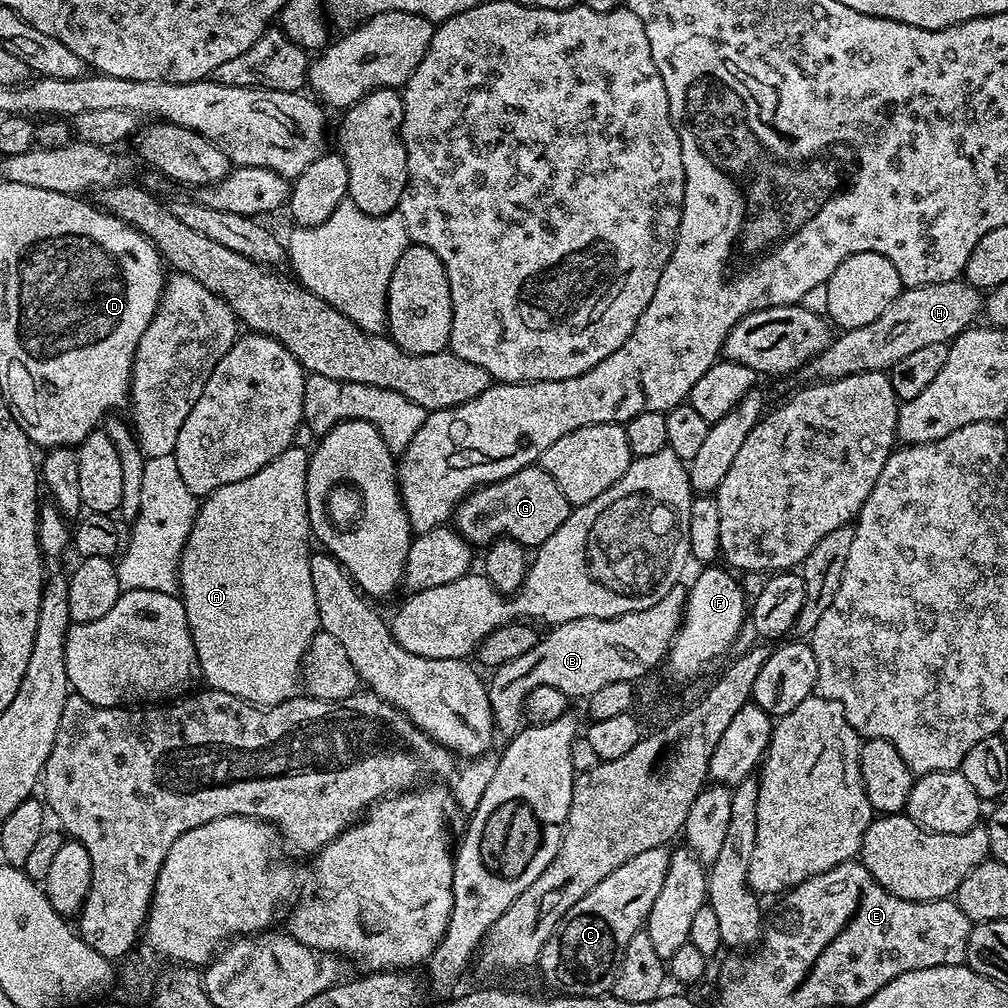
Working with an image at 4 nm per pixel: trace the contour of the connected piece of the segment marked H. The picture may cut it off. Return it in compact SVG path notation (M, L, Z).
M963 279L951 280L950 282L938 282L937 284L927 284L926 286L918 286L917 288L904 288L898 298L894 298L894 302L890 302L890 306L886 306L886 310L882 310L882 314L878 314L878 318L874 318L874 322L866 322L866 326L858 326L857 328L849 328L841 331L839 335L833 339L826 350L822 350L815 358L808 361L804 365L803 375L808 375L807 379L812 382L822 380L837 380L844 378L850 374L860 374L862 372L888 372L898 362L902 362L902 358L907 358L913 350L918 350L921 346L934 346L935 344L948 344L954 337L965 332L968 328L973 327L977 323L976 315L982 312L982 292L981 289L975 288L973 284L965 282Z

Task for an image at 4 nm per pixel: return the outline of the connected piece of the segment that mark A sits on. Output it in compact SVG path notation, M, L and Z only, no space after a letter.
M299 446L287 448L278 458L266 462L258 474L250 474L250 478L242 478L242 482L230 482L230 486L222 486L208 496L196 510L196 521L190 530L190 538L180 555L179 595L184 602L186 618L190 626L190 634L194 638L194 646L200 663L200 674L208 688L217 688L226 694L234 694L246 702L257 706L281 704L297 695L298 685L302 680L304 652L310 642L321 631L318 618L318 602L314 602L314 582L310 582L310 529L308 527L308 507L306 506L306 474L308 473L309 453L303 452Z

